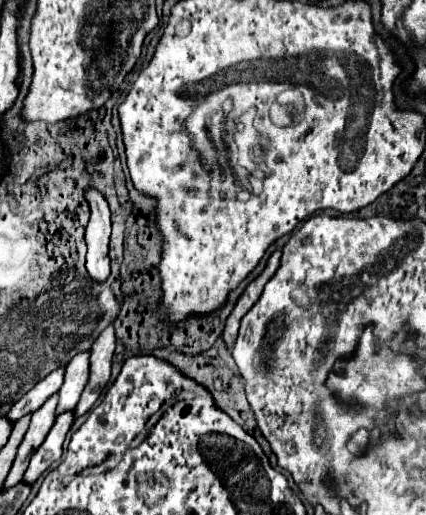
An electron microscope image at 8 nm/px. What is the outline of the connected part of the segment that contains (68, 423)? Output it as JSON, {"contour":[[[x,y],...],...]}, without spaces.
{"contour":[[[66,411],[66,413],[60,413],[56,417],[56,423],[50,429],[46,441],[32,455],[30,467],[24,473],[24,481],[32,481],[34,483],[52,463],[56,463],[60,459],[60,455],[62,455],[62,443],[66,439],[66,433],[70,431],[74,419],[76,419],[74,417],[74,411]]]}

